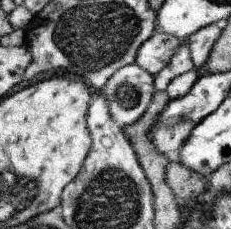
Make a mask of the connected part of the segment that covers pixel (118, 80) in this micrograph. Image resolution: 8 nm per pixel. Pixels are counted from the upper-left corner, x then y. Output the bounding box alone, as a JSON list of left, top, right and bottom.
[101,62,156,128]

